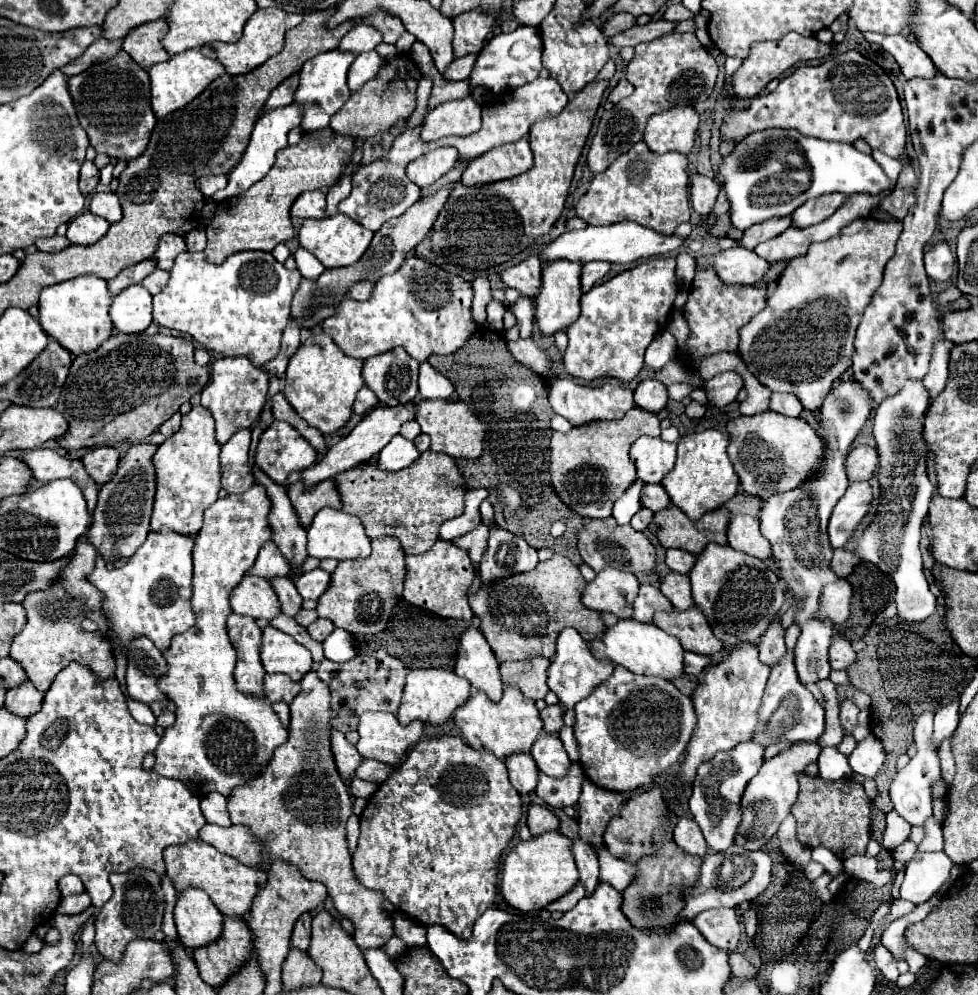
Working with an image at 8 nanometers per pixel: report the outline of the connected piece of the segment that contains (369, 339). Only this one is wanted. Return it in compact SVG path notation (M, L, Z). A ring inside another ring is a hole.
M412 253L396 273L382 275L374 283L374 293L368 301L342 299L336 305L336 313L322 323L322 329L350 357L368 359L394 347L404 347L410 357L422 363L434 353L454 353L476 331L470 315L472 295L472 285L460 275Z

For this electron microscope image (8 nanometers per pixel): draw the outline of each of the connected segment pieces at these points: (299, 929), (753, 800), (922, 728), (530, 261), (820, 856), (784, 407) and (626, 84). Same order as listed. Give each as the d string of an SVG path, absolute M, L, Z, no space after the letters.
M304 913L296 925L294 925L294 931L292 931L292 947L298 947L298 949L308 949L310 945L310 921L312 921L312 913Z
M818 741L794 743L790 749L764 761L756 777L752 777L750 783L746 785L746 793L742 795L742 825L738 827L738 837L734 837L736 845L750 851L762 849L762 845L776 833L778 825L786 819L792 803L798 797L798 773L802 773L808 763L816 761L818 755L820 755Z
M924 711L918 715L916 725L914 725L914 743L918 745L918 753L910 759L910 763L900 769L900 777L892 781L890 785L890 799L894 805L894 811L906 819L910 825L924 825L926 815L932 815L932 795L930 795L930 785L940 779L940 761L936 751L930 747L930 737L932 737L932 711Z
M530 255L528 259L520 261L518 265L504 269L500 273L500 279L508 287L518 289L522 295L536 297L538 289L540 289L540 281L542 281L542 263L540 263L538 255Z
M824 847L812 849L812 859L818 861L818 863L822 863L824 869L826 869L826 873L830 873L832 877L842 875L842 871L844 871L844 869L842 869L842 861L840 861L832 851L826 851Z
M772 393L770 395L770 409L782 415L790 415L790 417L798 417L802 411L802 405L798 401L798 397L790 395L790 393Z
M620 79L620 83L610 91L610 95L608 95L608 99L612 101L612 103L618 103L620 99L624 99L624 97L628 97L628 95L632 95L632 91L634 91L634 87L632 87L632 83L630 81L626 81L626 79Z

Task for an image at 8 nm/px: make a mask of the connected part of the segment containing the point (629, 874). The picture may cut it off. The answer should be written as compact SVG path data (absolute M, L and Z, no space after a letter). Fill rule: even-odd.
M596 845L594 849L600 859L600 883L608 883L616 891L624 891L636 875L634 865L622 859L616 859L614 855L610 855L610 851L604 845Z

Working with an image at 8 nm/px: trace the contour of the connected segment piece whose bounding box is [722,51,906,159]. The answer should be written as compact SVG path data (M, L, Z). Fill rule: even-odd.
M846 51L840 53L820 65L802 65L798 67L792 75L784 77L776 91L754 97L750 107L744 111L734 111L732 101L734 97L730 95L732 91L726 89L726 99L730 101L730 113L724 119L722 125L722 137L740 141L742 137L750 135L752 131L758 129L768 129L768 127L782 127L782 129L798 129L804 135L820 137L826 141L842 141L842 143L854 143L856 139L864 139L872 149L880 149L882 153L900 159L904 155L904 145L906 145L906 127L904 127L904 117L902 117L902 107L896 95L896 89L890 81L890 77L884 73L882 67L878 67L874 61L868 57L860 55L858 51Z

